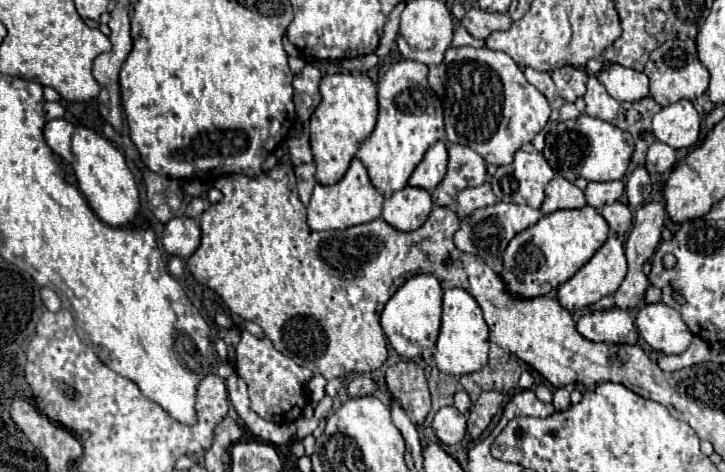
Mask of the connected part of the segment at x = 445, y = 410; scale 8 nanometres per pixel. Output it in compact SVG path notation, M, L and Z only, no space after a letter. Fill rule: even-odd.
M442 407L434 415L432 431L446 445L456 445L466 435L466 417L456 407Z

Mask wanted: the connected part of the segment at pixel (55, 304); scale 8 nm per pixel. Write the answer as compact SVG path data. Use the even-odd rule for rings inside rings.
M42 287L42 289L40 289L40 297L42 297L42 303L44 303L50 311L58 311L58 309L60 309L60 299L58 299L58 295L56 295L52 289Z

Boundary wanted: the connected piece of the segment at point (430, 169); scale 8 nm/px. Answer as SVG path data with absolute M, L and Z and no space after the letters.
M444 141L434 143L424 159L420 161L420 165L414 169L414 173L408 179L408 185L412 187L422 187L426 191L434 191L436 185L444 179L446 175L446 163L448 163L448 153L446 153L446 145Z

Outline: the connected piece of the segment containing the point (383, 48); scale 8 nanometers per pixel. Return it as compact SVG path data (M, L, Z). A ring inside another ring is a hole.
M406 1L398 3L398 5L392 9L392 13L388 15L388 21L386 21L386 27L384 27L384 35L382 35L380 45L378 45L378 49L376 49L376 55L378 55L378 57L388 55L390 45L392 45L392 41L394 41L396 35L398 35L398 29L400 29L400 13L404 11L404 7L406 7Z

